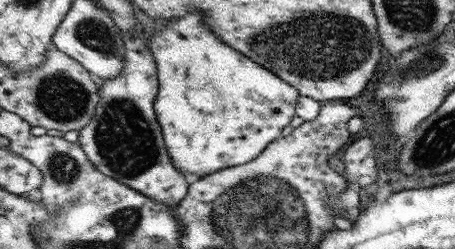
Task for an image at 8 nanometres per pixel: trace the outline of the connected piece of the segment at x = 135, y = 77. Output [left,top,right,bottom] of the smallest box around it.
[78,33,190,204]

